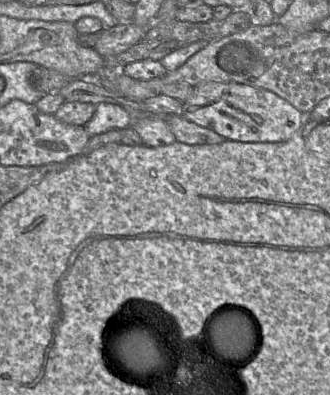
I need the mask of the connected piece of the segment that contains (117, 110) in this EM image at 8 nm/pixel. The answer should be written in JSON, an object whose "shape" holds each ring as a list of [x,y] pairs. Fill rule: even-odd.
{"shape":[[[99,103],[95,113],[85,128],[90,136],[106,133],[112,129],[126,129],[133,120],[127,111],[118,104]]]}

